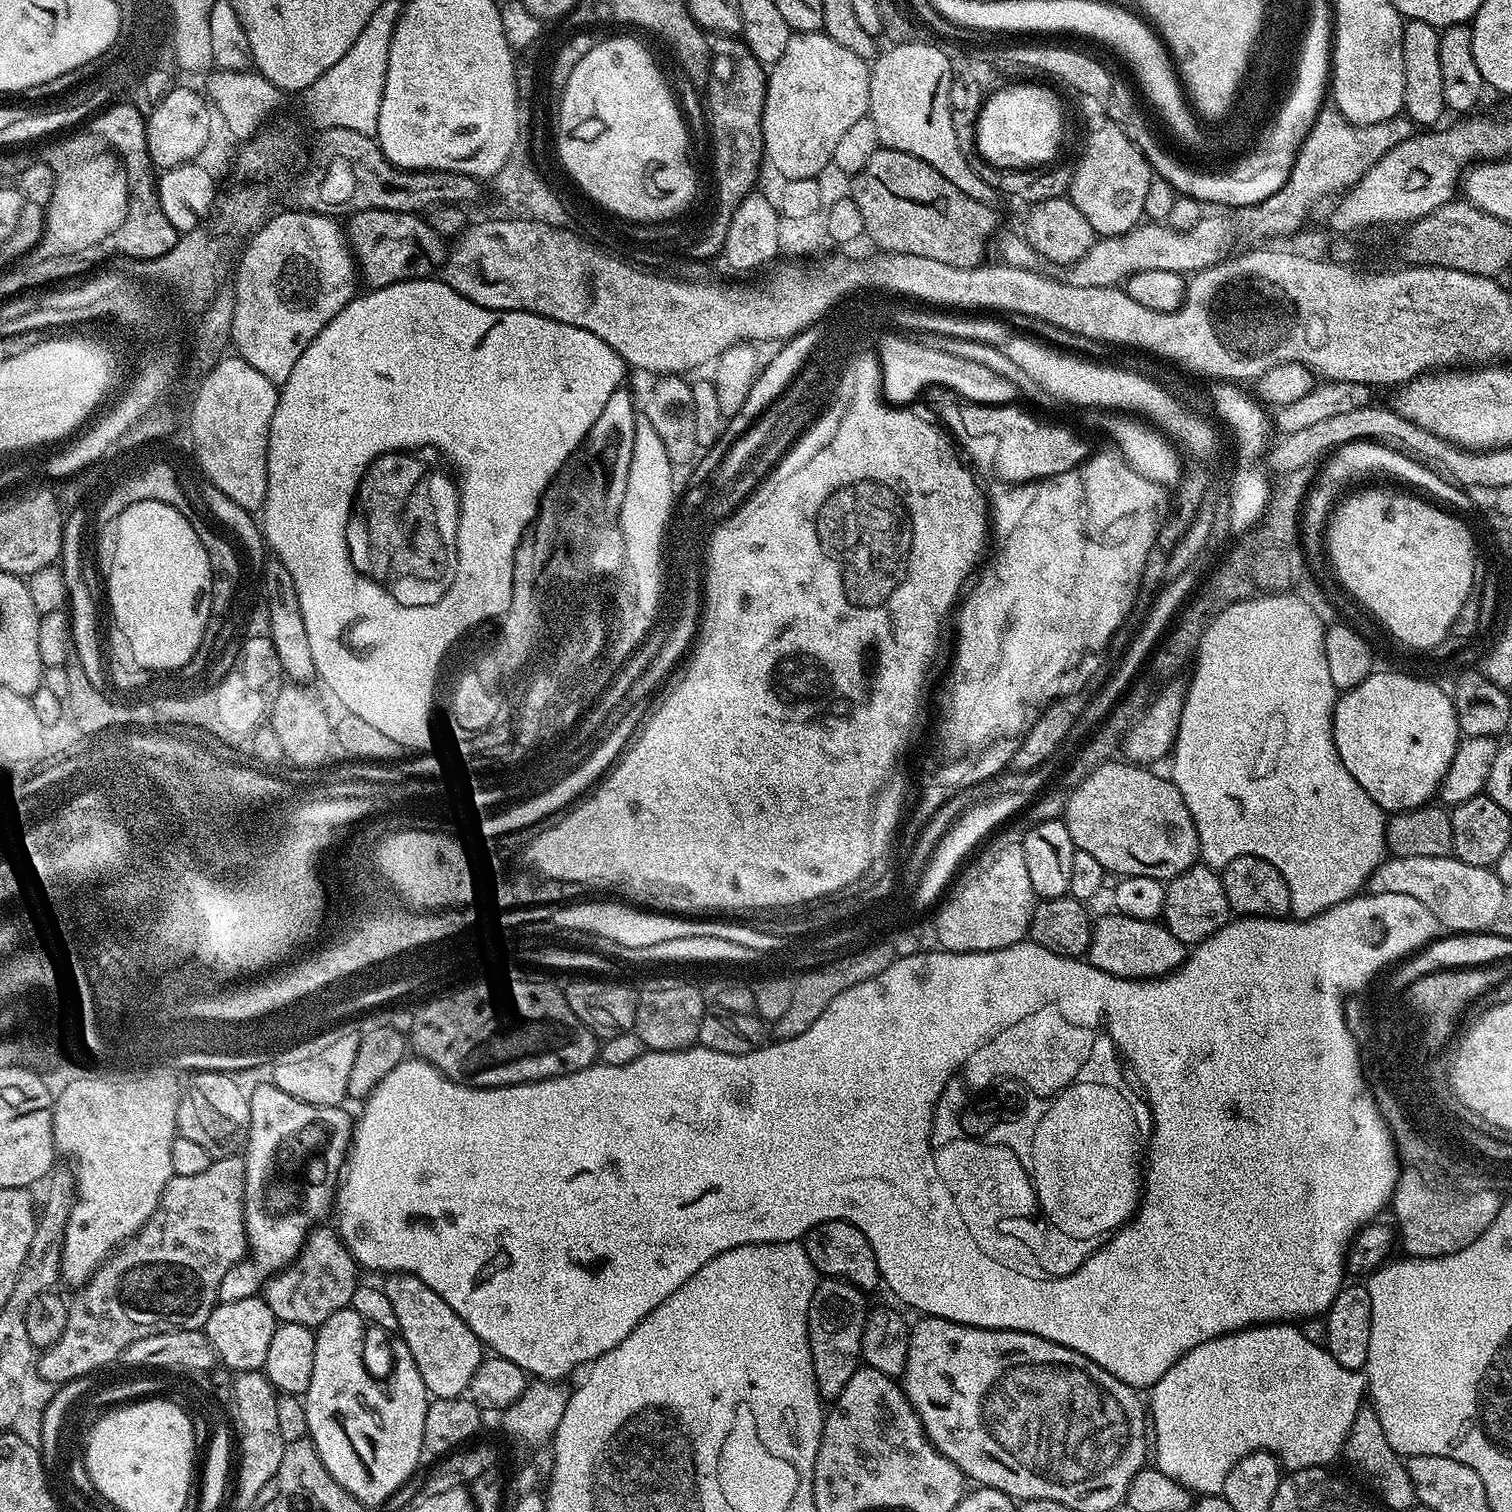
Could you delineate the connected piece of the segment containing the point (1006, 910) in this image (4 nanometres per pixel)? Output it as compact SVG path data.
M1000 834L993 835L979 849L980 857L974 862L972 860L955 877L954 883L947 889L946 895L939 901L938 907L935 909L936 917L930 922L930 928L935 933L935 943L943 951L993 952L1021 943L1028 936L1032 911L1036 908L1038 897L1036 891L1030 886L1030 873L1026 870L1024 841L1019 835L998 835Z

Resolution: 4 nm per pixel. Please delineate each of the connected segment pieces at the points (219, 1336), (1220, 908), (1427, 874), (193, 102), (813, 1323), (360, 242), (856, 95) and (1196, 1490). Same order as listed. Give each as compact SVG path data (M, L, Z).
M257 1294L241 1298L238 1302L217 1303L210 1318L204 1323L202 1331L208 1336L219 1363L225 1364L232 1374L261 1371L266 1362L266 1349L270 1347L270 1338L278 1323L275 1307Z
M1193 866L1181 876L1167 881L1164 890L1164 911L1162 923L1185 946L1201 944L1210 938L1230 919L1230 909L1226 902L1226 890L1219 871L1207 866Z
M1455 855L1442 858L1418 858L1417 856L1392 856L1386 858L1376 867L1375 874L1368 879L1366 885L1369 893L1406 894L1410 898L1418 898L1430 914L1434 914L1437 925L1449 933L1480 932L1480 924L1488 924L1492 916L1496 916L1496 908L1500 908L1500 886L1503 883L1492 868L1470 866L1457 860Z
M192 88L168 90L158 104L147 113L148 153L157 169L191 164L205 151L210 134L210 114L205 99Z
M824 1278L810 1298L808 1311L808 1341L814 1366L814 1378L825 1401L835 1402L846 1390L846 1382L854 1378L856 1369L861 1367L862 1334L868 1321L870 1304L864 1301L865 1293L844 1280Z
M362 210L346 220L346 235L359 275L369 289L385 288L403 280L422 280L433 275L446 259L446 240L432 229L423 215L394 210Z
M793 32L786 42L786 54L771 65L768 72L768 89L764 103L762 130L764 131L764 154L767 163L785 180L816 178L824 167L832 164L834 146L842 142L842 134L854 126L854 122L868 116L870 64L867 59L846 46L838 46L834 38L819 32Z
M1273 1322L1271 1324L1258 1324L1250 1328L1242 1328L1238 1332L1232 1332L1228 1336L1219 1336L1213 1340L1207 1340L1202 1342L1198 1346L1194 1346L1194 1350L1190 1350L1182 1358L1178 1358L1178 1362L1174 1362L1174 1366L1170 1366L1170 1370L1166 1370L1166 1374L1162 1374L1162 1378L1158 1378L1158 1382L1153 1384L1150 1389L1150 1395L1152 1395L1152 1408L1150 1404L1150 1428L1154 1433L1154 1467L1158 1469L1162 1474L1166 1474L1170 1478L1174 1478L1174 1482L1178 1482L1182 1486L1186 1486L1188 1491L1193 1494L1199 1494L1200 1496L1215 1496L1217 1494L1223 1493L1224 1483L1226 1482L1226 1474L1230 1474L1230 1470L1234 1470L1234 1466L1242 1458L1246 1458L1252 1452L1271 1452L1275 1455L1276 1459L1280 1461L1281 1465L1288 1472L1297 1472L1303 1468L1315 1468L1317 1466L1328 1466L1331 1465L1331 1460L1335 1458L1336 1455L1343 1453L1345 1451L1348 1435L1350 1430L1354 1426L1354 1418L1359 1414L1362 1401L1360 1399L1364 1396L1364 1375L1365 1373L1360 1370L1353 1370L1342 1366L1337 1362L1335 1358L1331 1356L1321 1345L1314 1344L1310 1342L1310 1338L1306 1338L1306 1334L1302 1331L1295 1323L1292 1322Z

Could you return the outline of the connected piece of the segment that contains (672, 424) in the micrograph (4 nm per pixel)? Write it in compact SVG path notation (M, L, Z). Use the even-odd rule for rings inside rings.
M647 373L641 375L639 379L640 383L633 387L633 397L642 415L649 418L656 436L666 448L669 463L684 468L694 464L700 452L700 443L694 419L696 409L691 383L681 375L660 376Z

